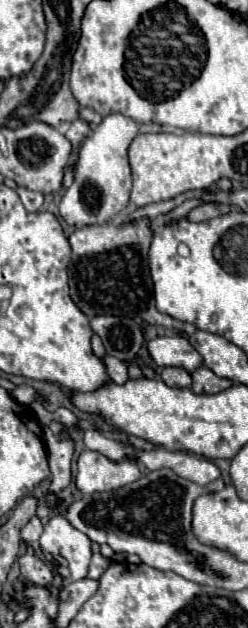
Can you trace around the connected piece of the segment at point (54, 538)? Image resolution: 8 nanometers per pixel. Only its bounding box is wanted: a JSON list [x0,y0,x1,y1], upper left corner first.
[40,515,92,581]

